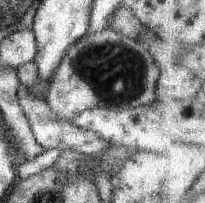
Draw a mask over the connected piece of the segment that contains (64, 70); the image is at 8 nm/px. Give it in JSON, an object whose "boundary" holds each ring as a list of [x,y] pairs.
{"boundary":[[[112,28],[87,32],[62,56],[44,100],[59,119],[67,121],[91,108],[136,108],[156,100],[158,76],[160,68],[140,41],[114,32]]]}

